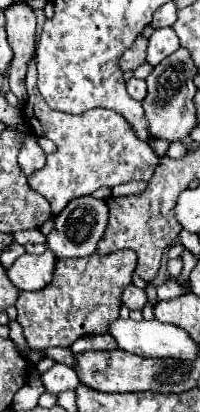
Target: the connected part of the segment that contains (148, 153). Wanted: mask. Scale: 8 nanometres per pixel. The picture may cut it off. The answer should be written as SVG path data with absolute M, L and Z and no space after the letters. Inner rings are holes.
M32 58L26 72L28 102L23 107L24 120L28 128L34 128L36 134L40 130L40 136L50 138L58 146L58 150L46 158L46 166L32 174L28 182L38 194L46 196L52 206L52 214L60 214L70 200L92 194L102 186L112 188L130 180L148 182L152 178L152 172L158 166L160 158L148 142L134 136L134 130L122 114L102 108L94 108L78 116L52 110L46 106L44 98L38 92L36 76L36 58Z

